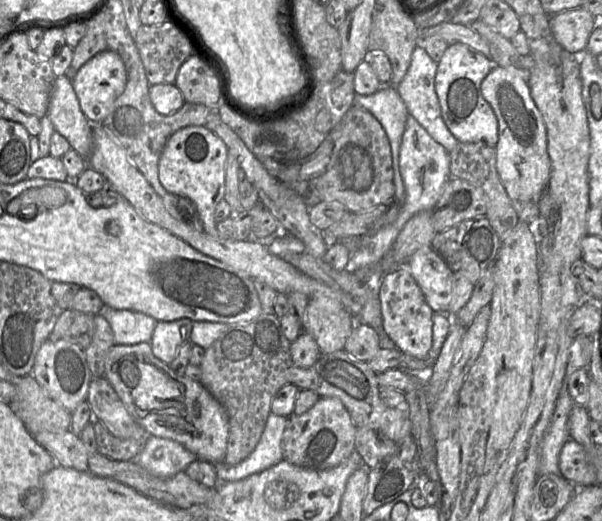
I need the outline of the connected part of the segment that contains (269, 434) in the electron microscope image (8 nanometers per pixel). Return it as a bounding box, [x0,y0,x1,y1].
[213,412,287,482]

